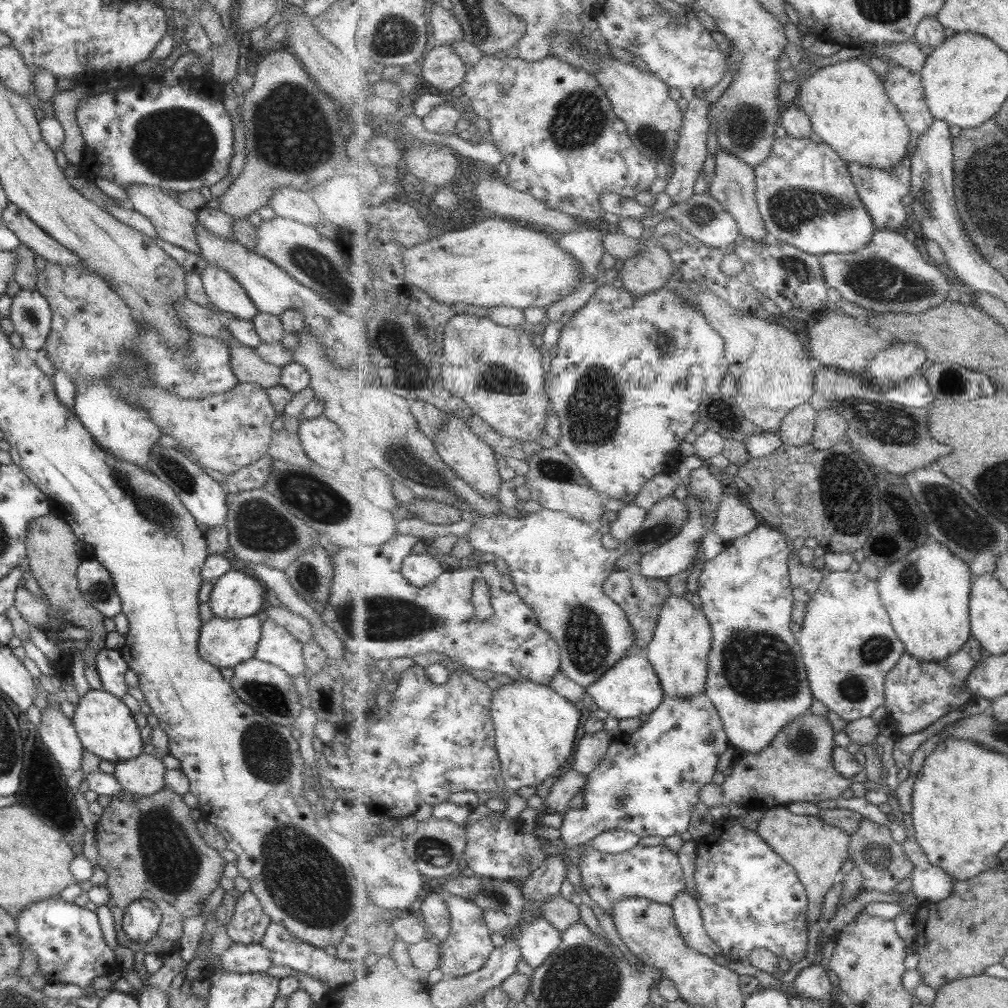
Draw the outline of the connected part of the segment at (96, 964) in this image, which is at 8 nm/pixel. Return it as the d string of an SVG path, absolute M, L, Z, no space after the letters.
M57 896L30 904L21 914L18 914L15 922L17 940L21 944L21 947L19 947L20 952L29 952L29 954L33 954L37 958L37 971L34 979L37 983L73 984L81 989L92 991L87 993L88 997L97 993L91 988L93 979L100 976L107 977L113 972L121 972L119 962L115 961L114 952L109 950L102 938L95 911L88 911L75 903L65 902Z

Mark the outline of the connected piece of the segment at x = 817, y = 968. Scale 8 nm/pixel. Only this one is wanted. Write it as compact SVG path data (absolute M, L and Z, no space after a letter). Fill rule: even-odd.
M820 964L811 965L798 973L793 986L803 998L829 1001L834 988L827 976L828 971Z

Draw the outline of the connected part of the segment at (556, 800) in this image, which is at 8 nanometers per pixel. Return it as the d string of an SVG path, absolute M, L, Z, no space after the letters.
M568 767L568 770L561 774L548 791L545 798L549 806L549 812L563 815L569 811L569 802L582 792L582 788L588 782L587 776Z

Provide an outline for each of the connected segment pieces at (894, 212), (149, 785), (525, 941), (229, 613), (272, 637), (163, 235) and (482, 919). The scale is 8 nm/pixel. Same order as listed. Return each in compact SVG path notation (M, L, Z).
M903 159L900 165L892 169L880 169L858 163L857 161L848 164L853 182L857 186L861 200L868 208L869 214L873 217L874 225L878 230L902 231L905 225L911 222L909 209L903 206L903 198L910 194L912 189L912 160Z
M142 755L140 759L115 763L112 775L127 794L149 796L164 785L165 770L160 760Z
M544 916L534 918L532 922L519 921L514 930L514 938L521 946L522 958L533 970L541 967L560 948L562 936L563 934L557 931L553 923L549 922Z
M229 570L212 583L207 605L215 618L259 615L265 607L264 591L263 585L253 576Z
M263 619L254 658L280 668L287 676L305 673L302 643L272 620Z
M129 183L123 187L127 200L131 204L132 210L139 212L154 226L155 234L165 242L178 246L187 252L201 256L193 230L196 222L195 212L181 207L175 197L163 192L160 186L146 185L141 183Z
M444 891L442 895L446 898L452 914L452 929L449 937L440 946L442 955L440 971L444 977L448 978L463 977L463 975L481 971L496 950L495 944L491 942L491 931L486 923L485 910L466 898L450 893L446 894Z

